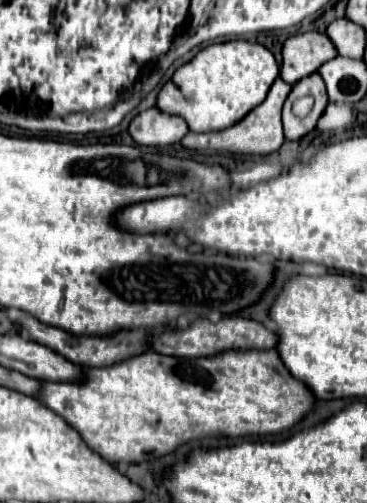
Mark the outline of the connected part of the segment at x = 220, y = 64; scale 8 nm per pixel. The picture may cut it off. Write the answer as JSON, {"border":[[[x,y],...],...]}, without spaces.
{"border":[[[231,40],[223,44],[209,44],[197,56],[175,70],[171,80],[157,96],[157,108],[171,116],[181,116],[189,132],[213,132],[237,124],[251,108],[259,106],[275,78],[279,64],[273,54],[247,40]]]}

